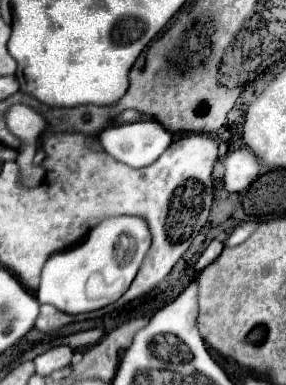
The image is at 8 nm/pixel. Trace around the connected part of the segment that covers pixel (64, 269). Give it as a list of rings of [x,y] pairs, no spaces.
[[[133,216],[107,218],[89,232],[83,244],[57,252],[45,262],[37,300],[41,304],[53,304],[65,314],[83,314],[105,308],[127,292],[149,246],[151,234],[145,220]]]

